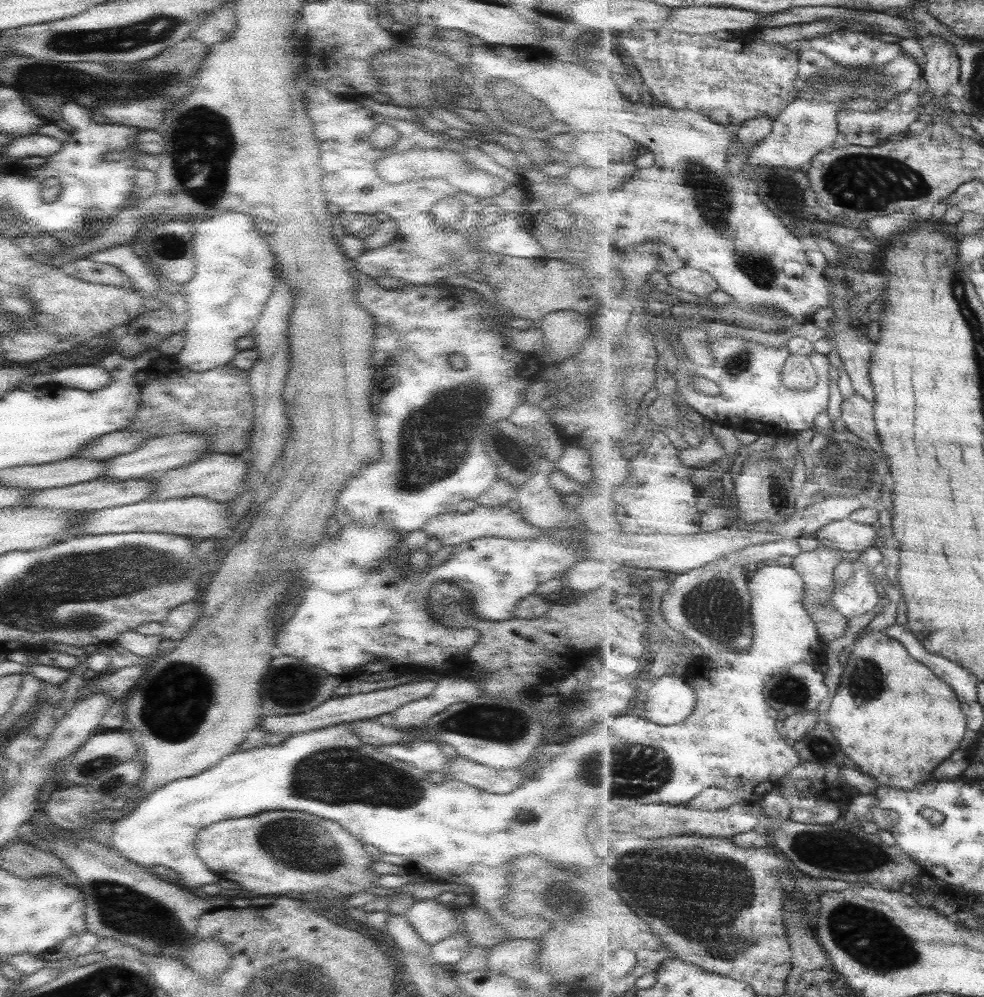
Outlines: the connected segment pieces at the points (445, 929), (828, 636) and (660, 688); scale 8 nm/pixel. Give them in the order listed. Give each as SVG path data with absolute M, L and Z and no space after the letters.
M436 898L414 902L407 916L420 937L430 947L465 928L464 924L456 920L457 909L437 902Z
M819 546L812 552L803 552L793 560L792 566L802 573L805 580L807 594L804 604L806 604L808 612L811 612L814 617L815 623L818 624L819 633L825 642L842 638L850 628L849 618L843 612L840 612L833 603L837 589L835 572L844 559L857 560L857 558L860 558L860 554L860 552L839 551L830 547Z
M664 676L660 682L653 684L654 688L648 692L648 698L642 700L646 704L639 708L644 718L656 724L672 726L687 721L695 714L698 698L692 682L688 678L680 680L682 682L678 682L676 676Z

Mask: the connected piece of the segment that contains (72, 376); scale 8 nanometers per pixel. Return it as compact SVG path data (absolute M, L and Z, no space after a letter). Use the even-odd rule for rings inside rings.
M101 364L70 366L54 374L54 382L68 388L84 389L95 392L112 382L112 375Z

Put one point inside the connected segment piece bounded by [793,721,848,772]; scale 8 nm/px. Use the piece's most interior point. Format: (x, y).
(820, 746)

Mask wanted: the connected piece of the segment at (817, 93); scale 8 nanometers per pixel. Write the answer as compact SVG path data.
M804 45L803 52L799 52L799 54L798 100L807 98L821 102L849 102L849 100L860 96L872 96L873 98L883 98L883 100L889 102L904 92L904 86L917 89L918 80L920 80L923 70L920 64L914 62L914 60L910 60L908 72L904 70L904 60L894 60L894 62L884 64L882 67L870 67L866 70L851 69L838 64L836 60L828 58L822 52L813 50L808 45Z

